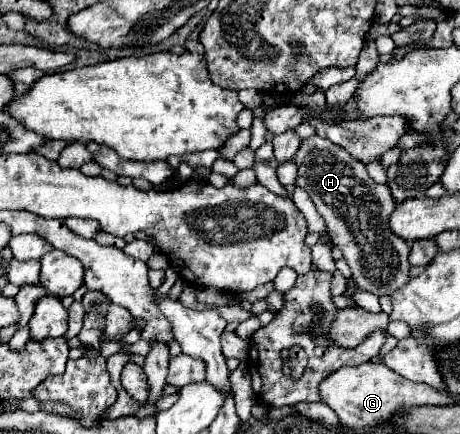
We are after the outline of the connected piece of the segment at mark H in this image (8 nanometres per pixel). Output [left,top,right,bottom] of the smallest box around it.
[293,138,411,296]

